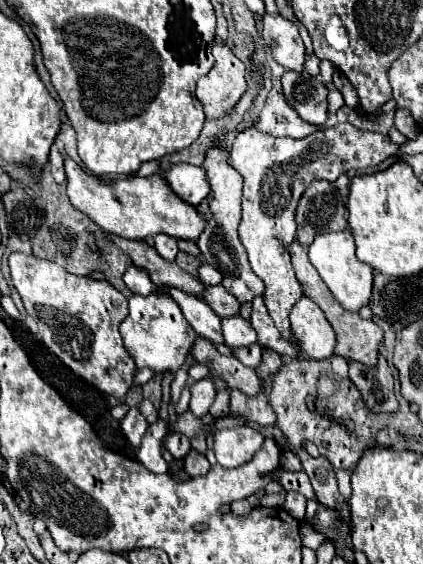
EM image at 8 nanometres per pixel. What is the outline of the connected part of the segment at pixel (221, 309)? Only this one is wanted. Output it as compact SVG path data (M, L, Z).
M208 285L202 299L212 307L218 317L232 317L240 313L240 301L236 301L236 297L232 297L232 293L228 293L222 285Z

